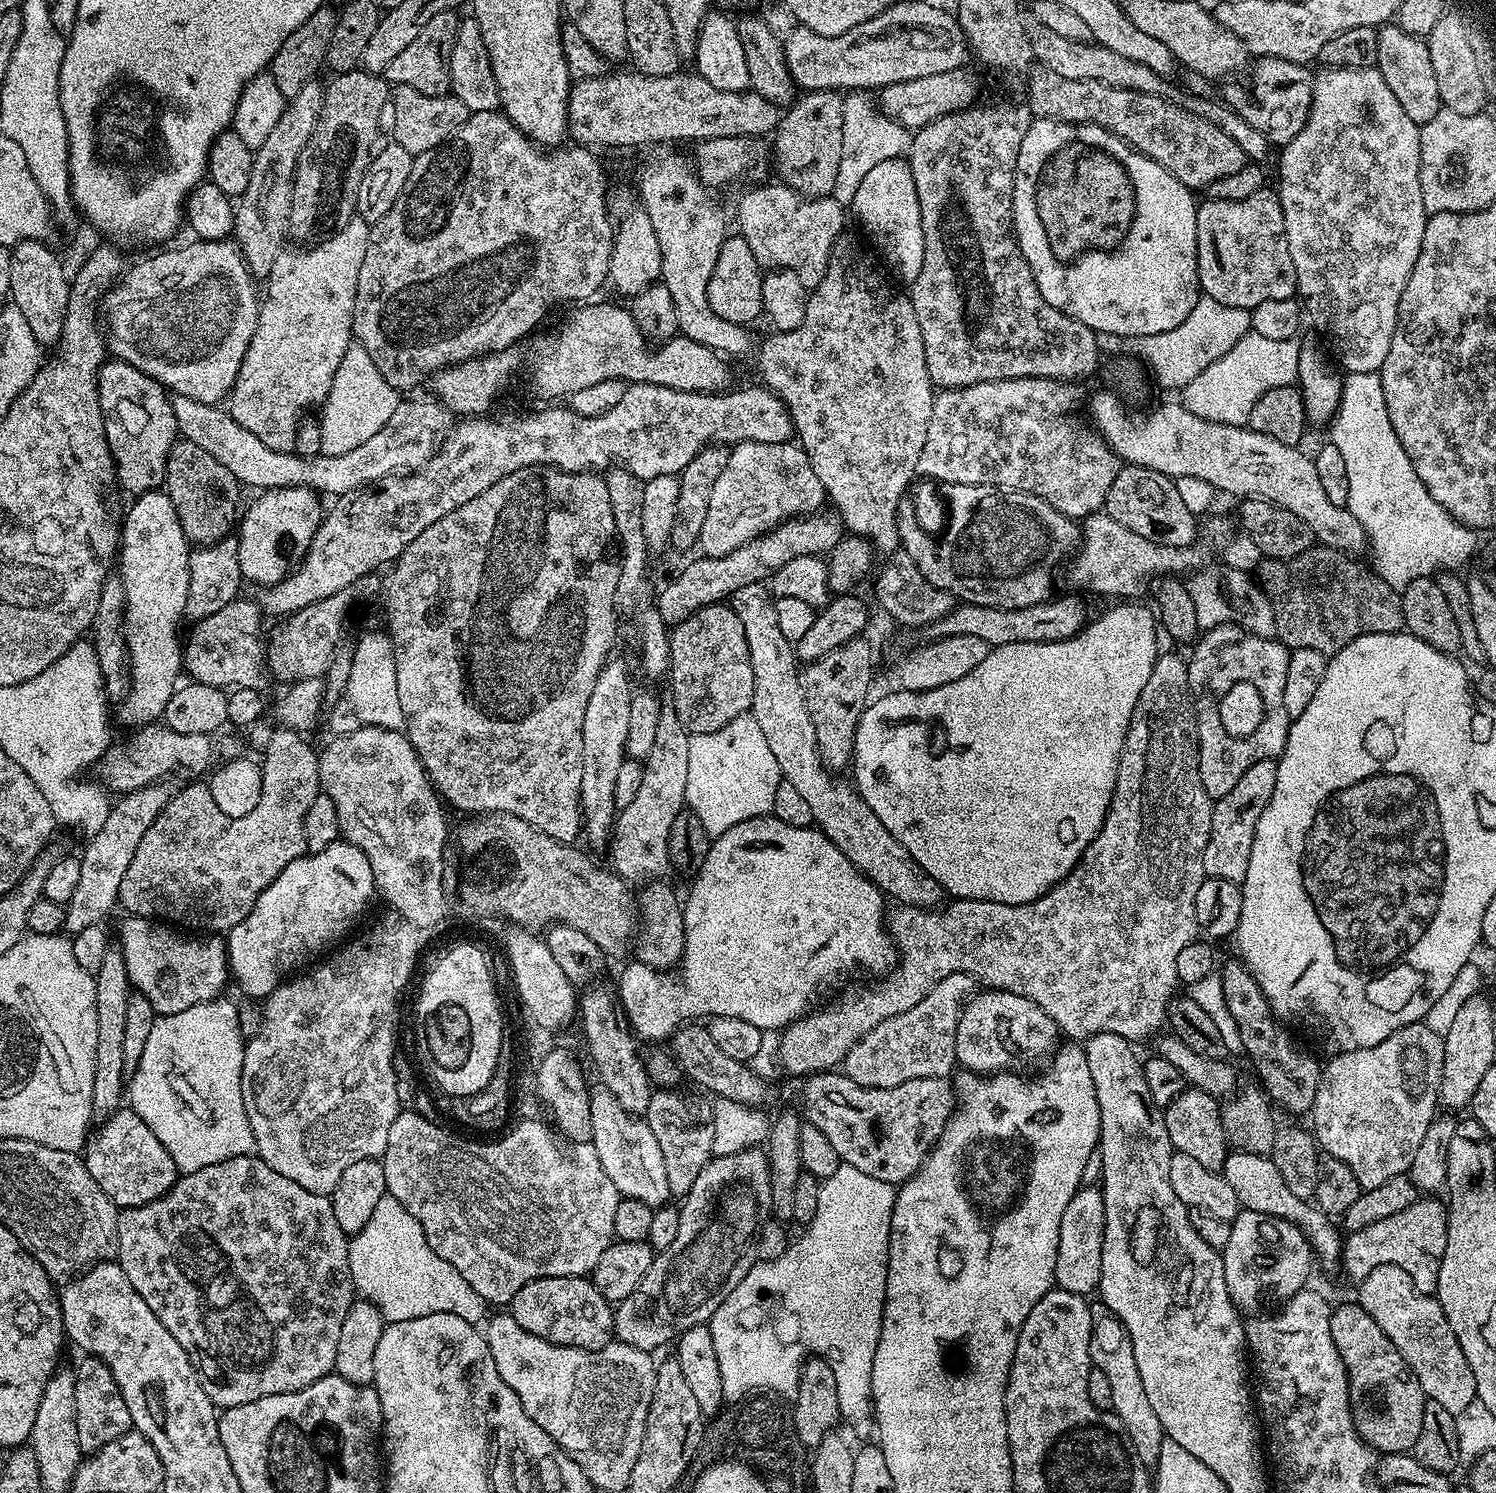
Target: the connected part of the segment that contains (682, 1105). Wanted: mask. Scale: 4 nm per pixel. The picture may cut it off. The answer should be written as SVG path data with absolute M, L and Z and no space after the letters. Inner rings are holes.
M680 1090L653 1091L646 1119L650 1130L654 1130L654 1138L658 1138L662 1162L666 1162L666 1182L670 1182L672 1196L683 1198L713 1157L714 1126L712 1109L707 1103L691 1100L676 1091Z

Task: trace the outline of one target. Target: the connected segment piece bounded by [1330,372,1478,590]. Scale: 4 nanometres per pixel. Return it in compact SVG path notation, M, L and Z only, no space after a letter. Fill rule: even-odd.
M1353 372L1344 380L1344 399L1331 428L1330 442L1342 450L1346 478L1350 478L1347 509L1358 518L1370 552L1372 548L1377 576L1391 588L1402 590L1423 576L1459 569L1459 564L1474 556L1478 548L1477 533L1460 524L1430 498L1430 490L1426 490L1410 458L1406 458L1394 426L1390 426L1390 414L1386 414L1379 372Z

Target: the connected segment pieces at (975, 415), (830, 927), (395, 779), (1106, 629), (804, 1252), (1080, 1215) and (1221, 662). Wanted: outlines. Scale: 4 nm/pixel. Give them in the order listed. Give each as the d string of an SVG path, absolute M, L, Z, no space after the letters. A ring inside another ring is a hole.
M1018 378L941 391L932 401L926 446L922 446L922 458L918 458L917 473L940 484L987 484L1024 496L1037 496L1050 502L1063 516L1083 518L1101 511L1106 490L1118 478L1122 461L1091 427L1072 424L1071 412L1080 404L1080 388L1076 382Z
M773 814L750 818L746 822L738 822L738 826L730 826L730 830L726 830L726 834L715 837L709 843L706 862L702 862L700 875L695 877L691 884L692 889L688 892L688 901L685 899L682 904L685 941L684 957L680 959L678 965L680 977L675 980L667 971L639 962L631 962L632 964L626 965L624 973L620 976L619 1007L622 1009L631 1031L637 1037L640 1035L644 1040L667 1041L672 1033L681 1027L682 1022L691 1021L688 1020L691 1016L742 1018L742 1022L751 1022L753 1026L758 1026L762 1030L769 1030L768 1028L783 1030L809 1011L808 1003L815 998L820 983L830 979L835 972L842 971L844 964L849 964L852 968L869 968L872 972L887 974L897 963L896 945L892 943L892 937L888 935L886 927L886 912L880 909L886 903L884 893L873 880L862 876L860 871L846 858L846 854L842 854L842 850L838 850L838 846L834 846L834 842L830 842L830 838L815 826L807 828L790 826Z
M361 726L348 736L337 736L328 741L324 752L322 748L319 753L320 783L323 795L332 798L337 807L341 837L366 854L376 891L381 897L384 895L395 915L406 918L406 922L421 930L434 927L446 916L442 870L450 824L448 828L445 805L431 785L420 756L407 735L397 729Z
M1140 602L1117 604L1120 605L1102 613L1093 624L1092 621L1085 623L1078 635L1068 640L1045 644L1019 640L1013 644L995 645L986 658L982 658L982 663L974 666L970 674L958 678L958 682L946 682L946 686L925 692L889 691L878 702L868 704L860 715L850 765L855 791L864 804L870 806L876 821L886 826L888 833L912 855L914 862L918 862L927 876L934 878L934 882L944 888L949 897L1003 904L1032 904L1038 897L1045 896L1059 880L1065 880L1071 874L1072 867L1083 858L1090 842L1100 832L1112 801L1120 751L1128 733L1130 718L1134 714L1138 694L1142 694L1158 655L1155 646L1158 620L1153 609L1143 608Z
M841 1163L839 1172L820 1181L816 1219L807 1224L806 1230L801 1231L804 1233L797 1240L795 1237L777 1260L760 1260L758 1266L751 1268L712 1315L714 1354L718 1354L724 1394L739 1394L747 1383L755 1387L779 1385L784 1348L795 1344L817 1348L830 1370L834 1370L834 1382L840 1388L841 1421L847 1424L848 1420L856 1436L868 1436L871 1432L873 1435L872 1350L878 1346L880 1321L884 1317L882 1302L886 1298L888 1243L892 1233L890 1214L895 1201L895 1187L870 1178L870 1174L856 1172L854 1166L846 1163Z
M1083 1187L1072 1195L1062 1216L1062 1226L1058 1236L1058 1258L1056 1259L1056 1288L1087 1297L1088 1292L1095 1293L1102 1278L1102 1242L1104 1241L1104 1193L1099 1187Z
M1234 624L1209 628L1195 641L1192 660L1187 661L1188 689L1192 692L1192 706L1196 709L1198 730L1198 770L1202 786L1213 801L1230 794L1234 782L1254 766L1254 762L1276 760L1288 741L1290 717L1284 705L1286 670L1290 666L1290 652L1279 640L1255 636Z

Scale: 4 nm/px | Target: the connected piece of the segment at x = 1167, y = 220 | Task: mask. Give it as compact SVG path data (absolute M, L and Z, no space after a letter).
M1036 118L1029 128L1023 129L1024 137L1018 150L1018 162L1014 174L1014 194L1012 195L1012 218L1016 243L1024 256L1025 264L1030 266L1034 274L1034 282L1054 306L1054 310L1062 310L1070 318L1082 322L1082 326L1091 328L1097 334L1109 332L1112 336L1128 336L1139 338L1162 334L1166 330L1174 330L1186 319L1186 314L1194 310L1194 306L1202 295L1198 278L1198 258L1196 257L1196 210L1198 200L1195 195L1186 194L1185 186L1174 178L1158 162L1146 158L1141 152L1135 152L1126 142L1122 142L1113 134L1093 124L1063 124L1057 120Z

